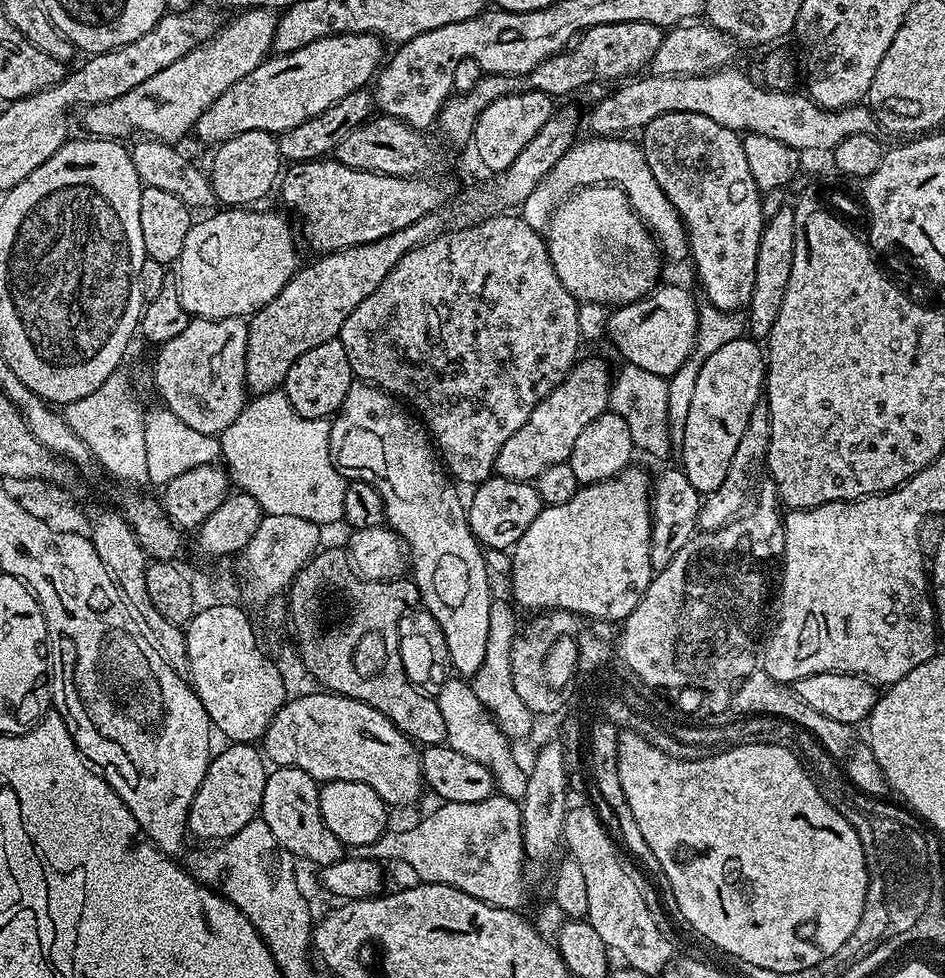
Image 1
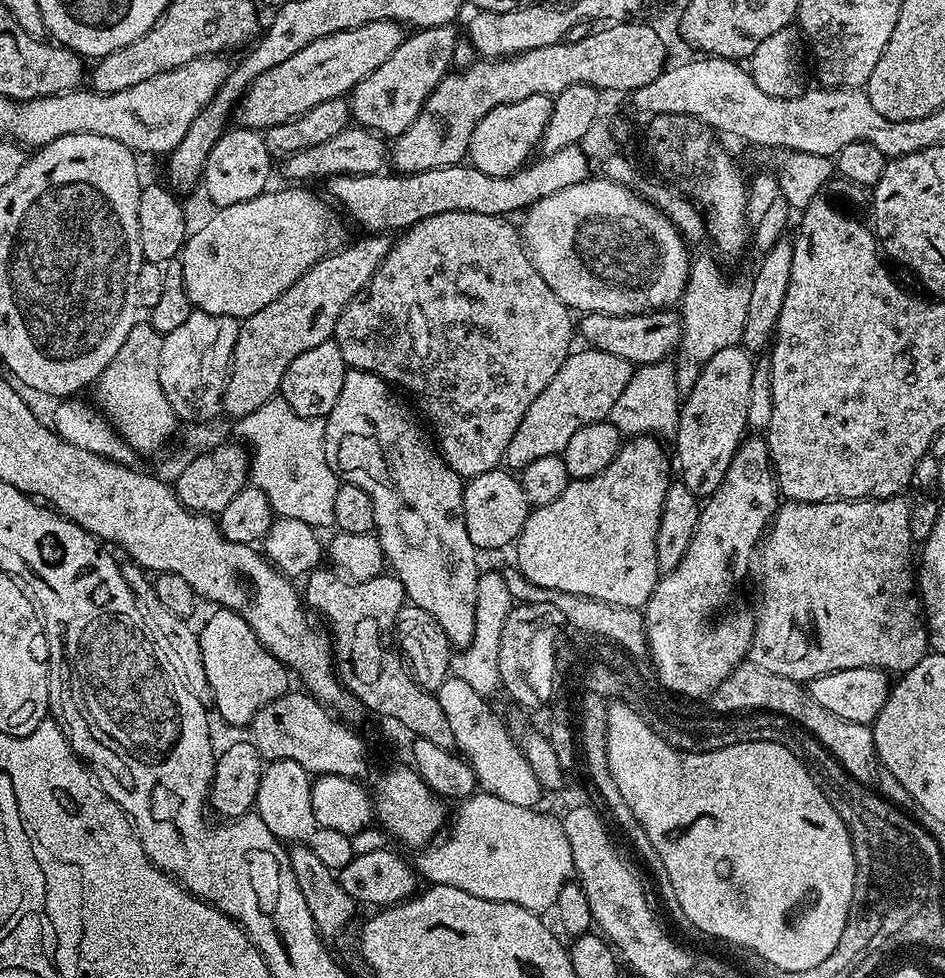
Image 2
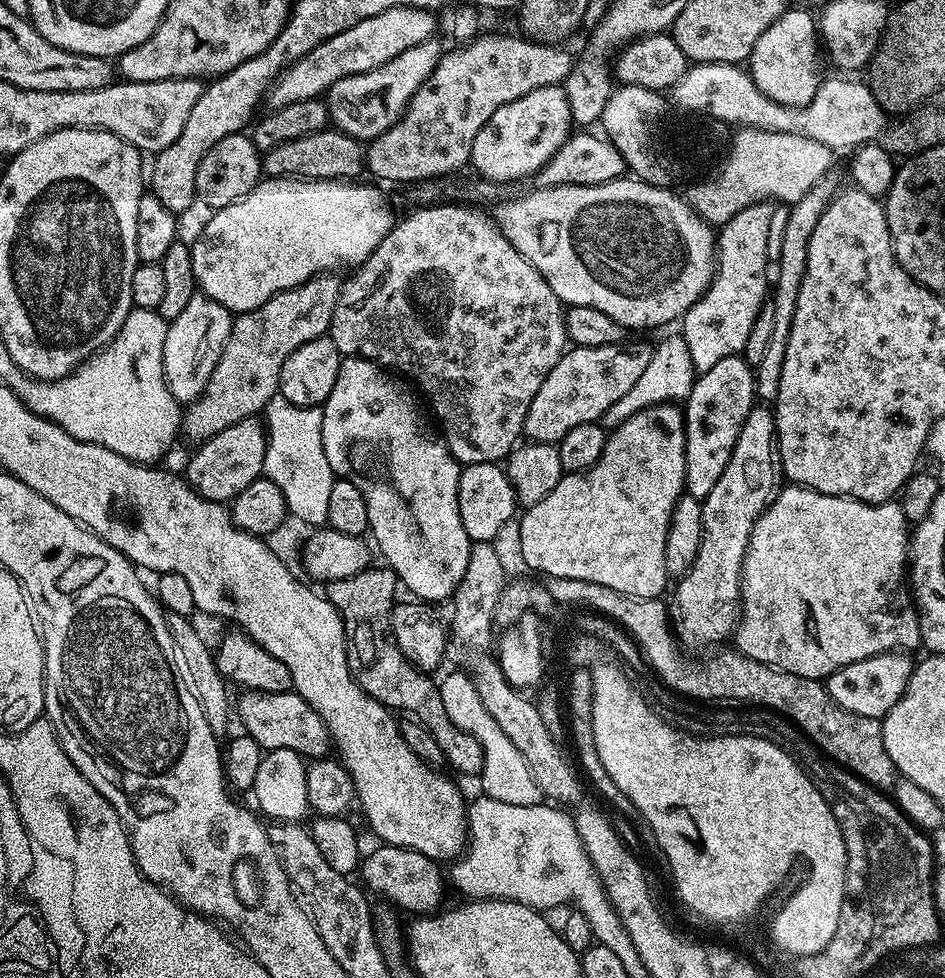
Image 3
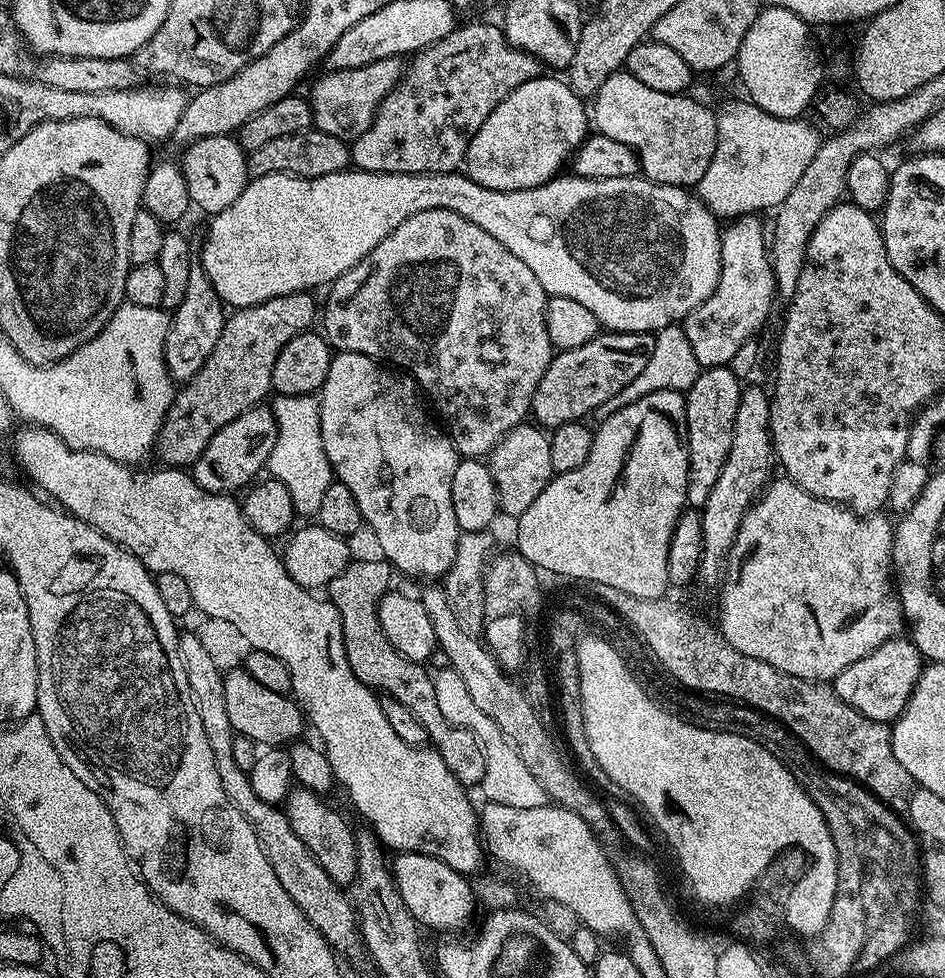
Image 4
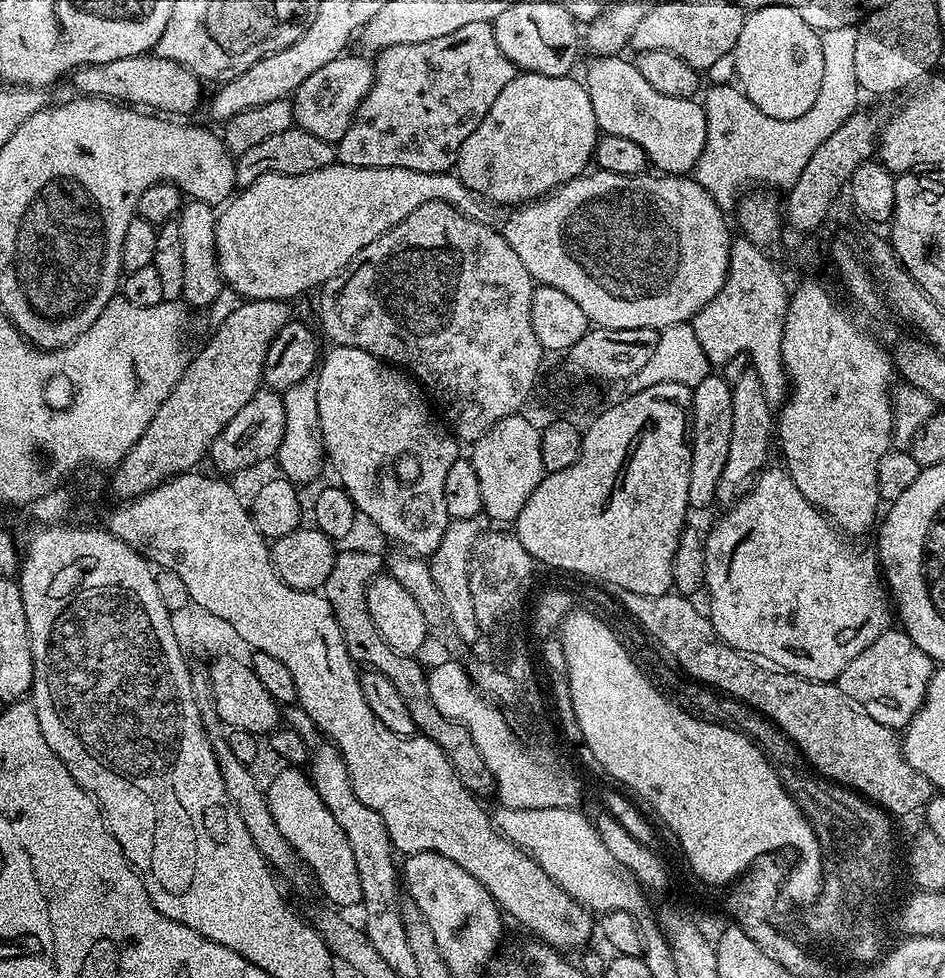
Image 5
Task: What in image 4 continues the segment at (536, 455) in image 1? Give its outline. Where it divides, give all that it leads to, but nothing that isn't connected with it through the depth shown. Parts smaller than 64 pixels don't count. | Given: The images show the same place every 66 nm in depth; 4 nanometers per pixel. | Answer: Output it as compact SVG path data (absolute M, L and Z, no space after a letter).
M604 330L582 346L557 351L532 395L531 419L544 430L583 421L588 418L584 416L595 408L596 411L603 409L604 403L614 398L618 390L630 386L630 382L642 374L655 345L656 336L650 332Z

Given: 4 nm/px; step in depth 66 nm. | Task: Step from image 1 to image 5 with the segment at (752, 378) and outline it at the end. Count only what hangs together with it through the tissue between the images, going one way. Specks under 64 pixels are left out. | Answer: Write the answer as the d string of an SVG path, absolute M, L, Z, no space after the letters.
M709 374L692 389L692 407L690 409L690 490L688 507L708 508L716 500L718 482L722 470L726 467L726 454L730 451L730 425L732 425L734 406L732 405L732 385L726 383L723 375Z

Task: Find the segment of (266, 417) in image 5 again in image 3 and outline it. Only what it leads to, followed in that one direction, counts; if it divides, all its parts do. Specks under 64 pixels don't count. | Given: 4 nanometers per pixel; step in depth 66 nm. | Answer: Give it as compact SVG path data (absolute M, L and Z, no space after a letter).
M251 416L234 426L226 426L226 430L214 434L197 447L200 449L188 460L186 479L203 500L231 502L250 486L250 482L261 479L267 444L268 433L257 417Z

